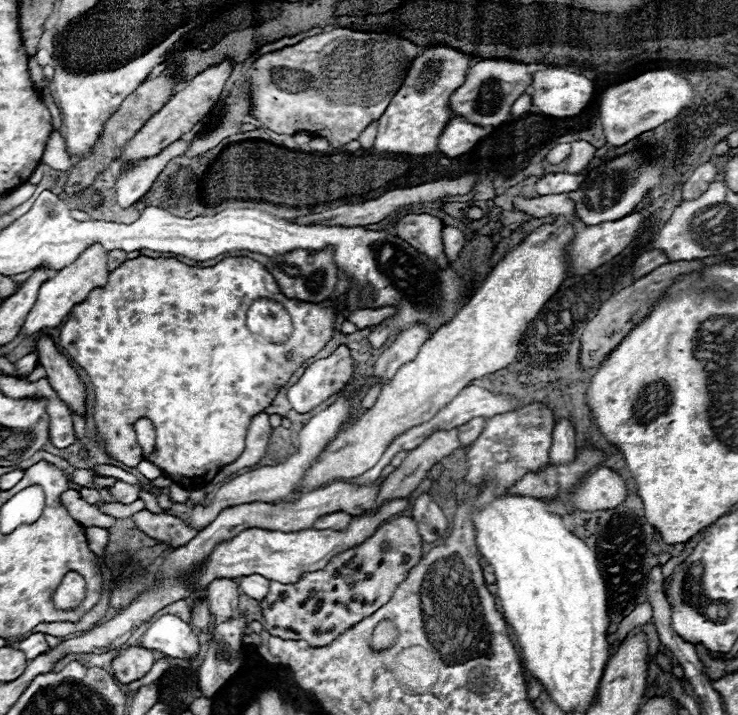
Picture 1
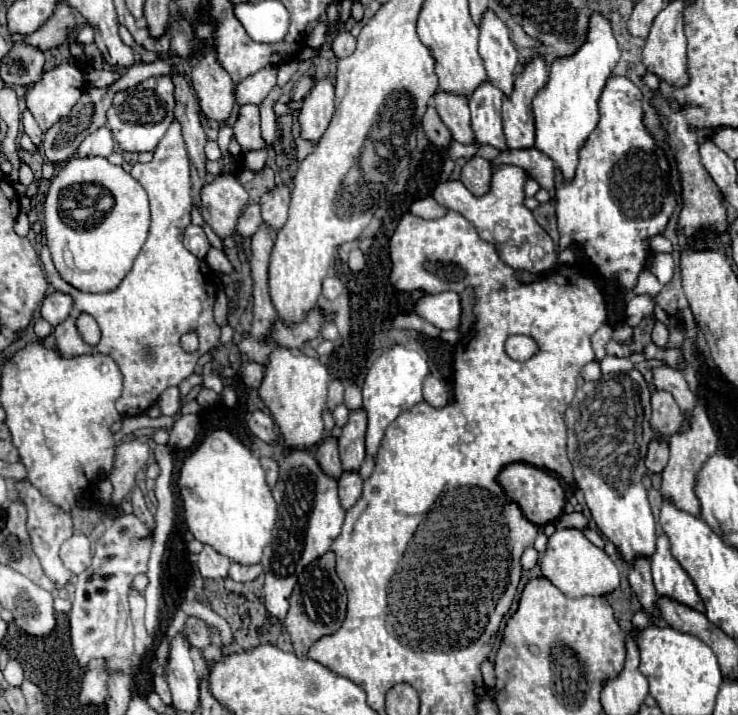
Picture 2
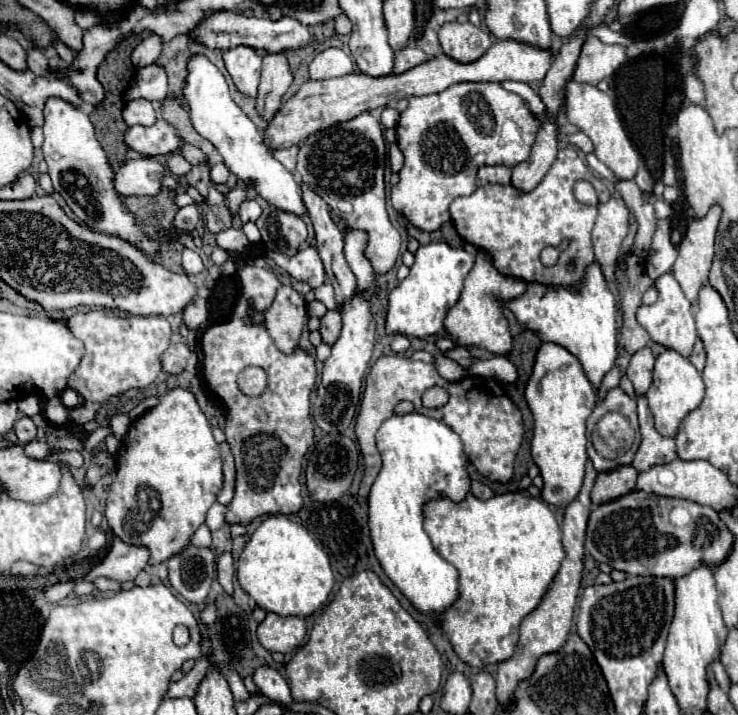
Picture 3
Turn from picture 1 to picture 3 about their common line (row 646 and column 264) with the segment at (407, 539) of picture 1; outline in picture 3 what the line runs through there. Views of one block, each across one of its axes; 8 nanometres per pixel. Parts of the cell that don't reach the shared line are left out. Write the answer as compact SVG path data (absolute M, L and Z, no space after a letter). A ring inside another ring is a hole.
M282 286L274 304L262 312L262 320L266 320L266 328L270 328L270 336L274 336L278 348L294 352L306 320L306 302L292 286Z

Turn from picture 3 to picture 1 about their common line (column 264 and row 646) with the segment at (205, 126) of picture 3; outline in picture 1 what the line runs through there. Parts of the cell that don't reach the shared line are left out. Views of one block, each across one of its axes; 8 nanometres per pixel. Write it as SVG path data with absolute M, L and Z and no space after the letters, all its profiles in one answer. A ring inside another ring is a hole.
M174 614L160 616L150 624L146 634L142 636L142 644L148 650L156 650L170 658L194 660L200 652L200 640L194 634L192 626L182 622Z

